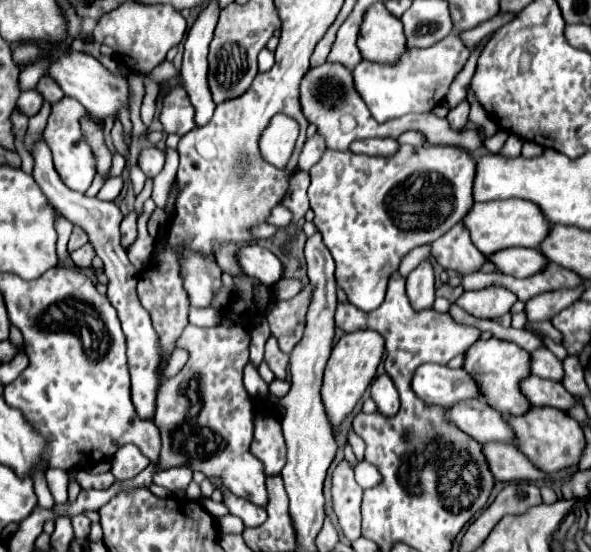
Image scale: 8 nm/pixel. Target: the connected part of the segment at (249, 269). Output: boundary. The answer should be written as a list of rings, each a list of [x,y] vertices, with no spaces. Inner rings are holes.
[[[245,244],[237,248],[235,260],[243,274],[257,278],[265,286],[275,286],[283,278],[281,260],[267,248],[261,248],[259,244]]]

